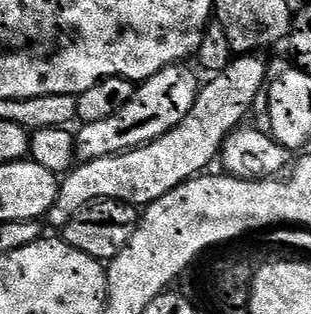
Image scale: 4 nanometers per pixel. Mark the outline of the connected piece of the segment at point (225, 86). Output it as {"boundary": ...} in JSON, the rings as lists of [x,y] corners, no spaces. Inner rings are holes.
{"boundary":[[[257,53],[237,55],[227,65],[227,69],[214,74],[210,78],[213,80],[200,88],[195,105],[187,117],[163,137],[118,155],[78,162],[60,180],[55,205],[51,205],[47,223],[57,229],[64,229],[84,207],[100,203],[103,199],[131,203],[141,209],[204,172],[208,168],[206,166],[220,156],[221,147],[230,132],[245,121],[243,119],[252,109],[253,102],[260,95],[262,98],[266,90],[270,75],[261,57]]]}

